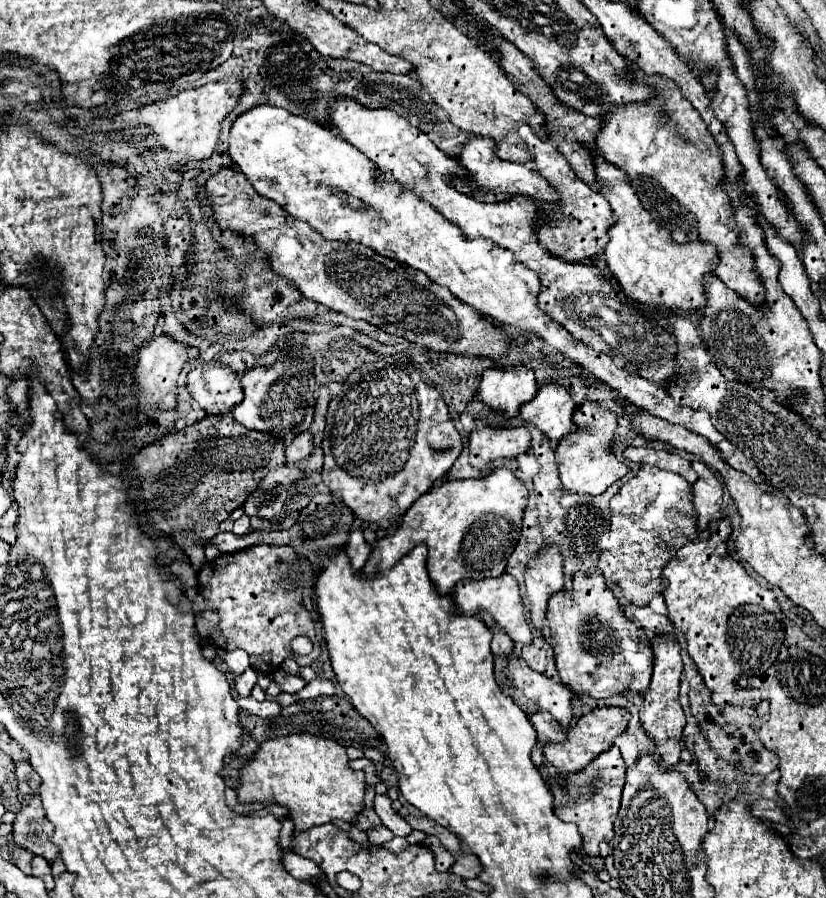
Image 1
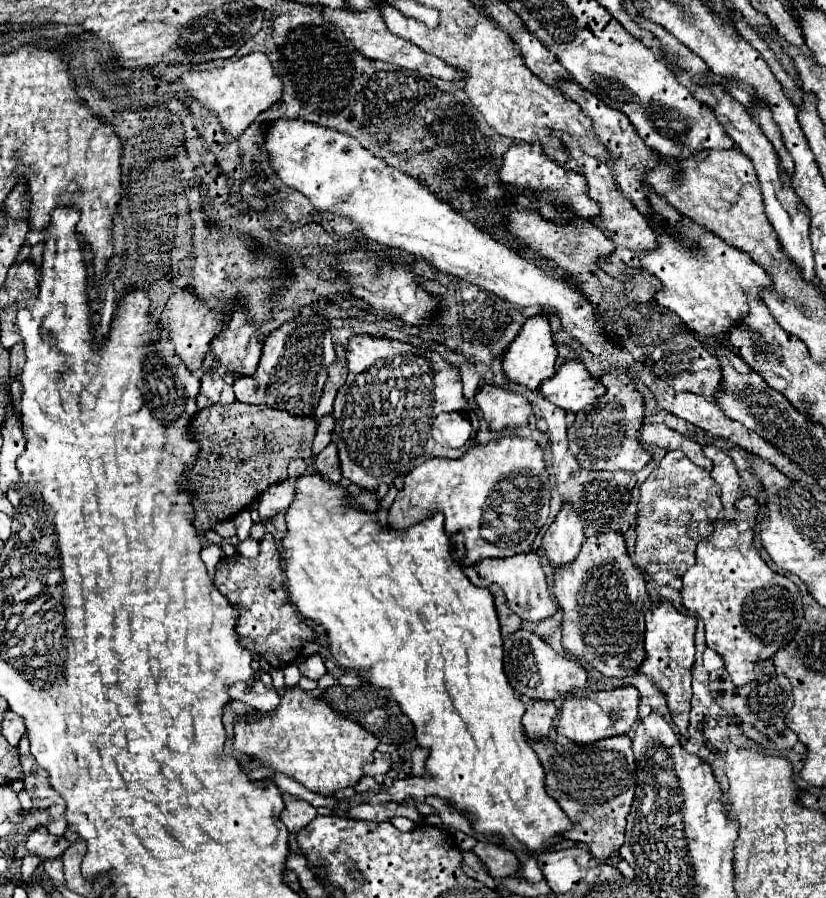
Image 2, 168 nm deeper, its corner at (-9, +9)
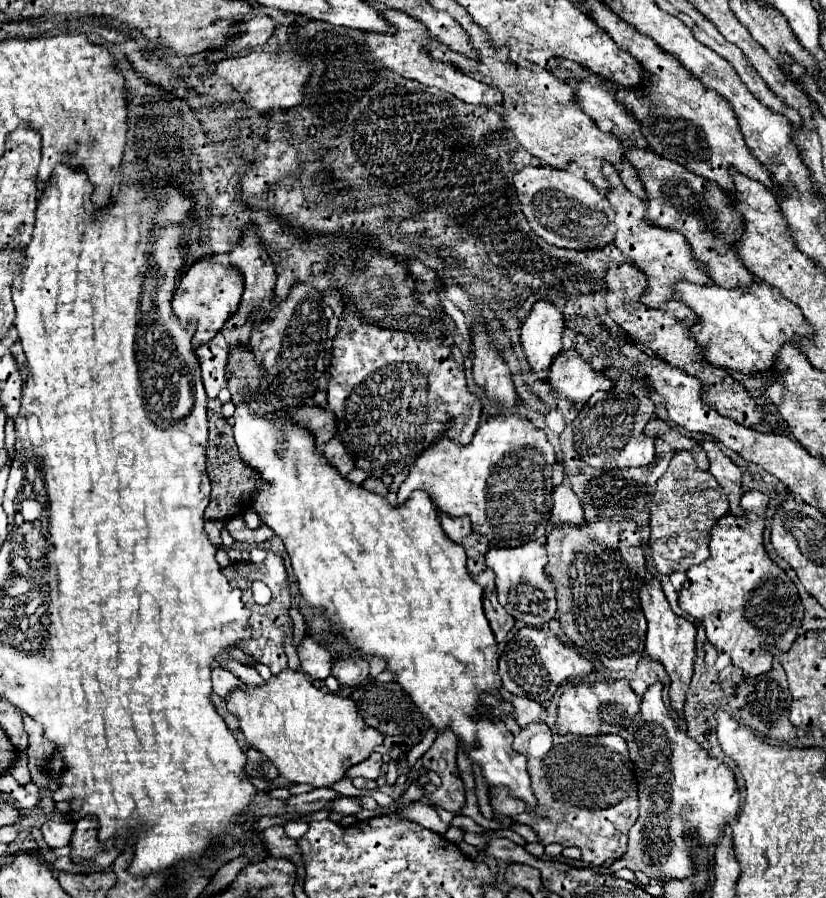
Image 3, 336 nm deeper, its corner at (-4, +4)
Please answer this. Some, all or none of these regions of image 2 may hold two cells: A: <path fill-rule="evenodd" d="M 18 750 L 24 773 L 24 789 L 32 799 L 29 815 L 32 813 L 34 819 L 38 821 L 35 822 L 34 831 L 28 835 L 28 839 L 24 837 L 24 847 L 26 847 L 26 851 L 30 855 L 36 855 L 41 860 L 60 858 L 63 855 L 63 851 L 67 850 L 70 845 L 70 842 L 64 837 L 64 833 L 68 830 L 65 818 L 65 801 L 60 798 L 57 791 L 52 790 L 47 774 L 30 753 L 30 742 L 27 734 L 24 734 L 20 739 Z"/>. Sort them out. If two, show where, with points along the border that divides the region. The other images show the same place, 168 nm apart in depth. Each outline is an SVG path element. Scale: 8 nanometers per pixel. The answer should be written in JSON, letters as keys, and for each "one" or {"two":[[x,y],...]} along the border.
{"A":{"two":[[36,826],[41,825],[52,834],[63,836]]}}

